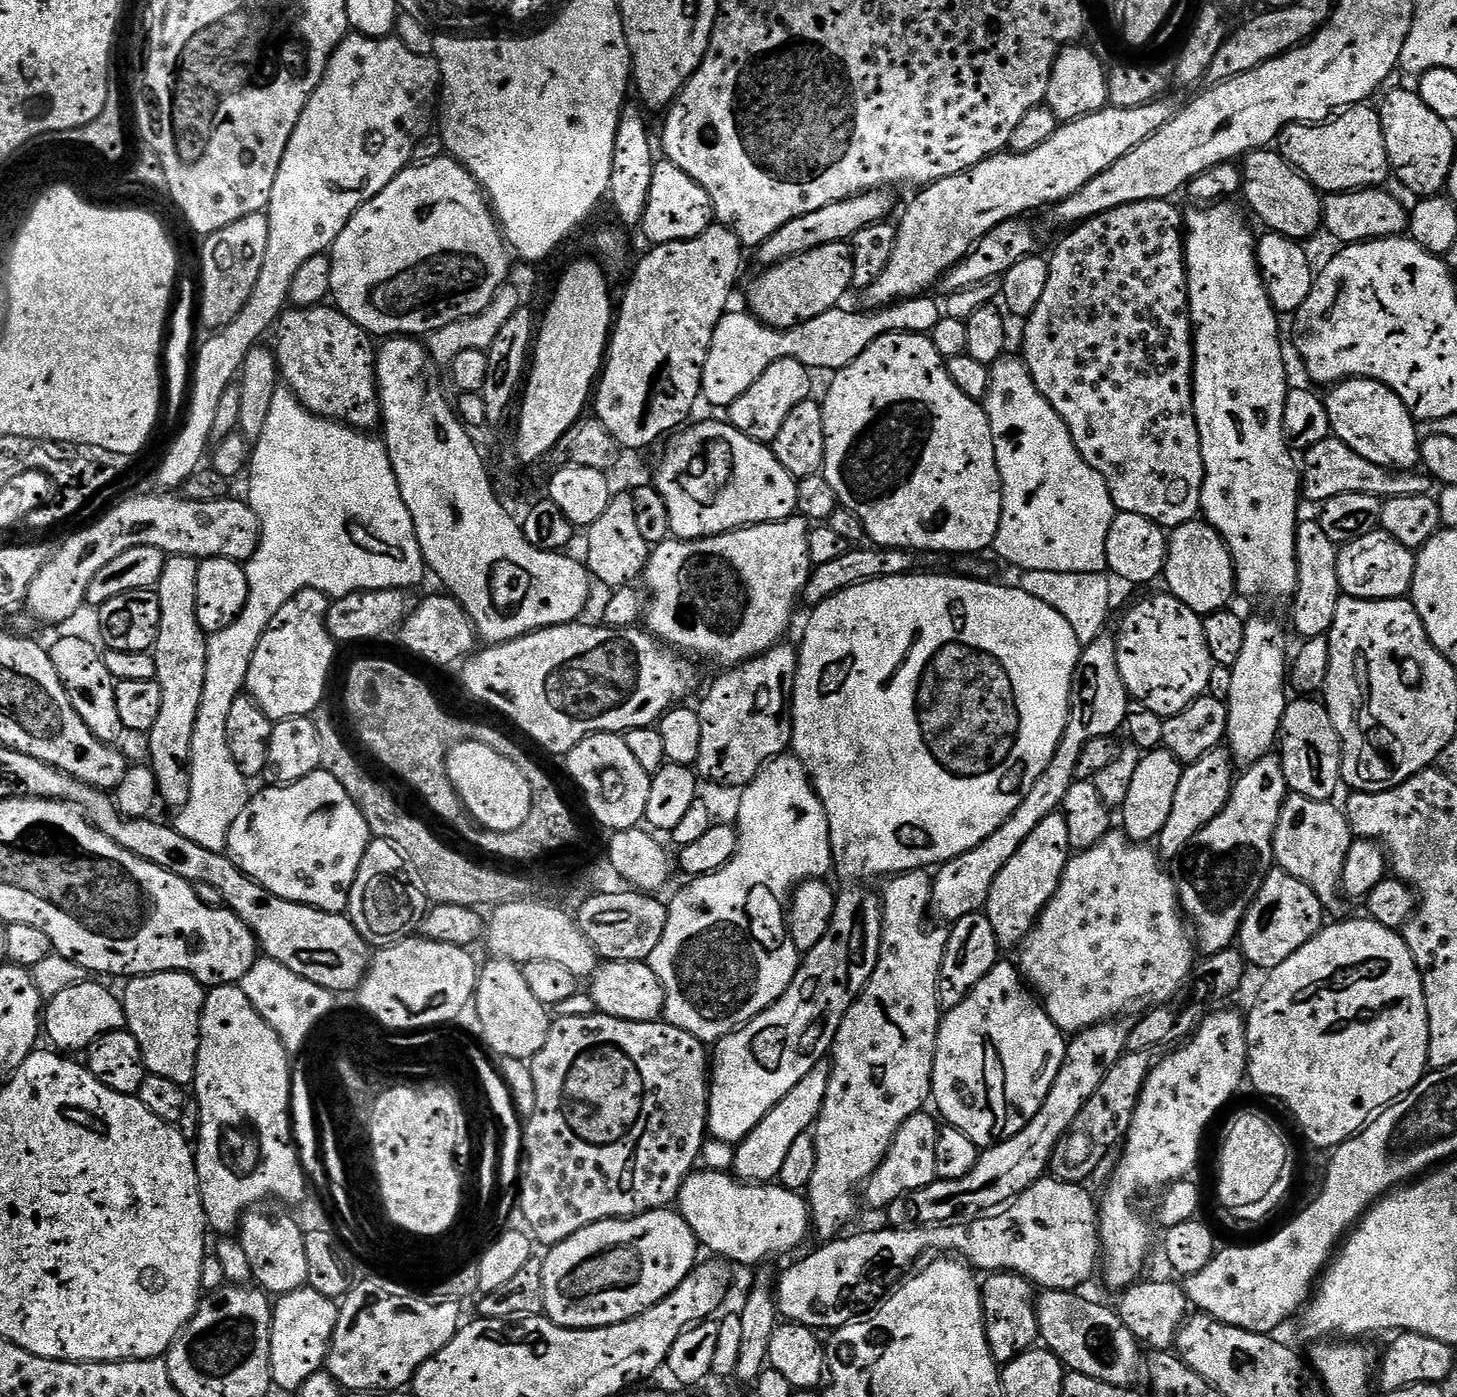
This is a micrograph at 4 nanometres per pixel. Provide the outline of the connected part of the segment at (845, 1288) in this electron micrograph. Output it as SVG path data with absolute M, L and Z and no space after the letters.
M1041 1178L1035 1180L1026 1190L1022 1190L1022 1194L1018 1194L1007 1206L991 1214L950 1224L887 1226L888 1228L882 1229L881 1232L860 1232L857 1236L844 1234L837 1239L821 1243L821 1248L814 1249L809 1256L802 1257L797 1264L790 1265L778 1276L776 1307L779 1315L785 1321L801 1324L813 1330L835 1330L844 1324L851 1324L853 1320L867 1318L885 1299L889 1291L888 1280L899 1281L900 1272L907 1273L915 1269L921 1263L920 1255L923 1252L951 1254L980 1274L1016 1272L1040 1290L1071 1292L1079 1289L1079 1284L1086 1283L1095 1272L1097 1275L1098 1265L1102 1260L1098 1204L1094 1196L1092 1200L1086 1189L1084 1184L1062 1184L1055 1178Z

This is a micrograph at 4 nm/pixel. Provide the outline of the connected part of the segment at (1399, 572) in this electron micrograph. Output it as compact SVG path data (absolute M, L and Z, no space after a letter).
M1381 528L1343 545L1338 554L1338 580L1343 595L1359 600L1392 600L1405 597L1412 589L1415 551L1402 546Z

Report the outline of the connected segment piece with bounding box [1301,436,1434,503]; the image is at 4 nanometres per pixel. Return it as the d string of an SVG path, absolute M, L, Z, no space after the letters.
M1329 436L1307 449L1302 456L1301 495L1308 501L1324 503L1342 493L1364 493L1381 499L1410 494L1427 495L1434 486L1432 478L1416 470L1394 470L1378 466L1362 458L1340 439Z

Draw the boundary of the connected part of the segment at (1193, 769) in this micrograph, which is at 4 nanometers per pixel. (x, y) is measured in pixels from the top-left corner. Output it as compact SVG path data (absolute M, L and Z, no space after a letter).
M1221 746L1210 750L1210 754L1202 754L1198 762L1184 768L1182 778L1178 782L1178 794L1174 794L1174 806L1170 806L1170 818L1166 818L1166 826L1162 826L1158 837L1158 855L1161 861L1169 862L1183 857L1188 851L1189 844L1226 806L1232 793L1234 783L1234 759L1227 747Z

